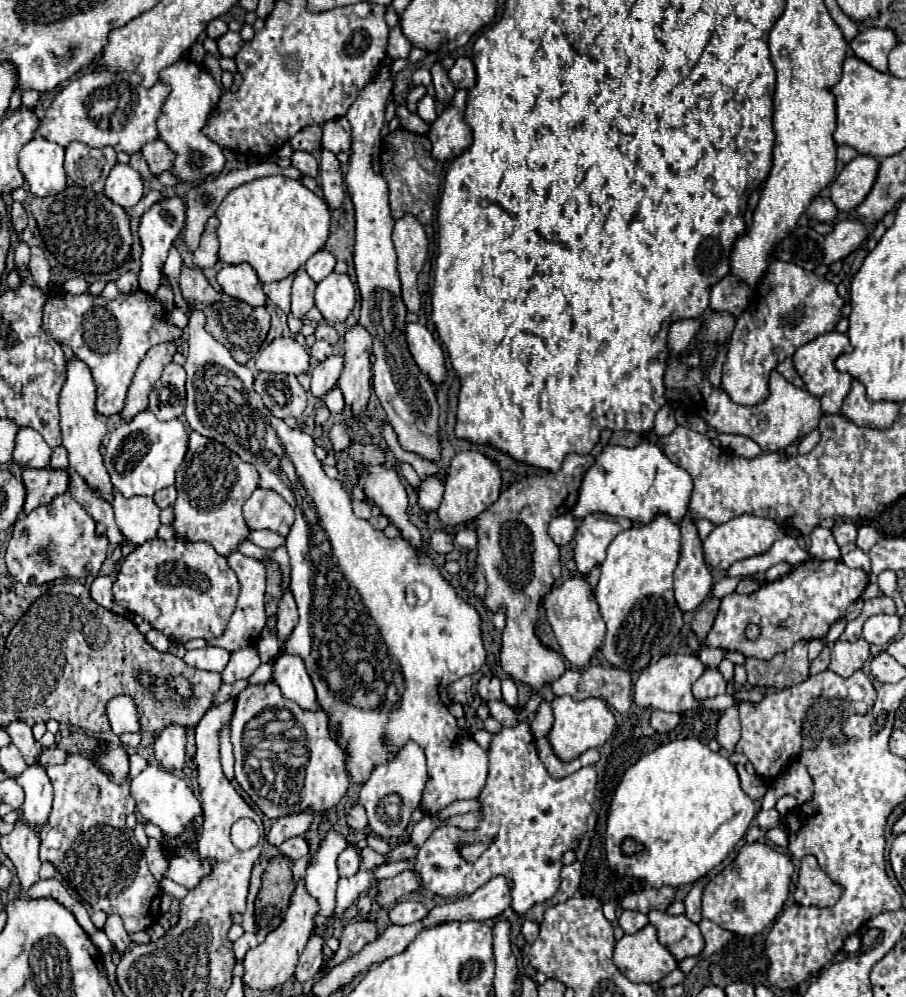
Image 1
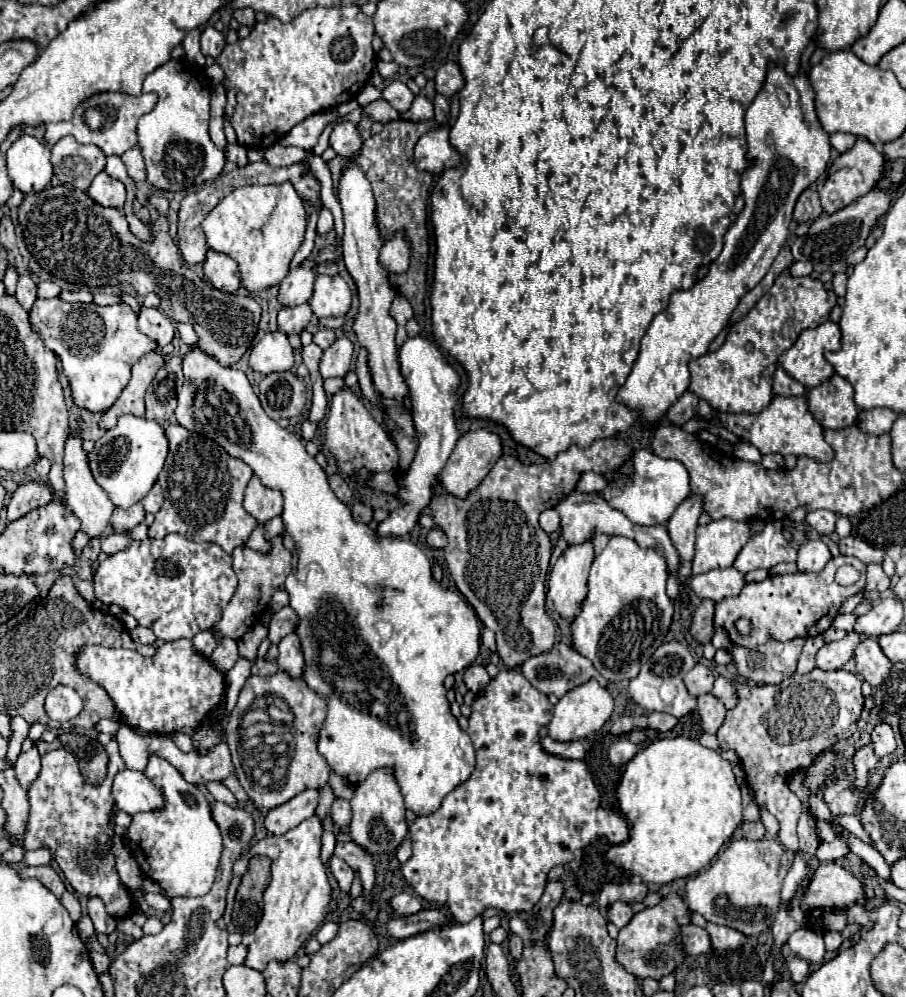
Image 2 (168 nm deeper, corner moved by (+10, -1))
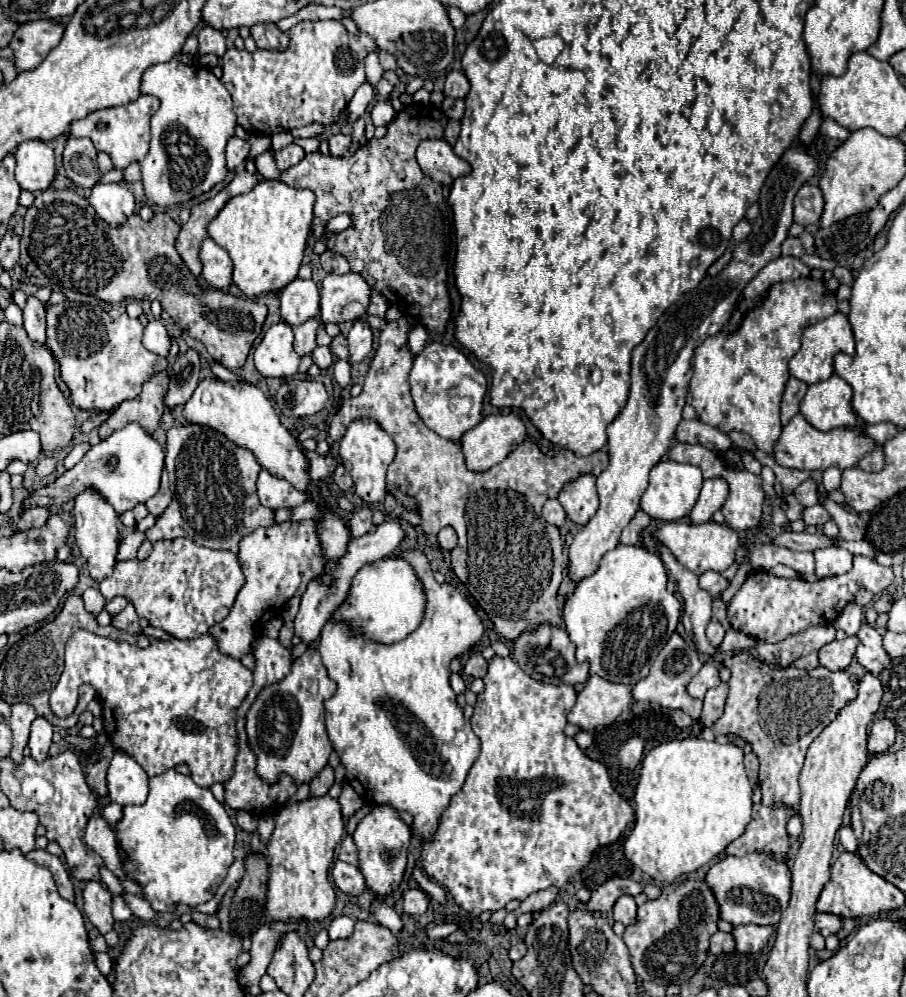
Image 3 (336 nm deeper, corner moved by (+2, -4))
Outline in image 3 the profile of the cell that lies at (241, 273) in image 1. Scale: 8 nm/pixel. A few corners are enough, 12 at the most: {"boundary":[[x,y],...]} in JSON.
{"boundary":[[210,237],[200,245],[202,277],[214,289],[232,285],[232,259]]}

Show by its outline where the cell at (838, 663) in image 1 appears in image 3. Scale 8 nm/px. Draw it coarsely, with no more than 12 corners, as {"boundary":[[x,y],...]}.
{"boundary":[[858,637],[834,639],[818,651],[830,671],[846,669],[856,653]]}

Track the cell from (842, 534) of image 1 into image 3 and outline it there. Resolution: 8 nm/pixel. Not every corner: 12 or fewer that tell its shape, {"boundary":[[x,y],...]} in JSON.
{"boundary":[[822,505],[806,507],[802,521],[806,525],[824,525],[830,519]]}

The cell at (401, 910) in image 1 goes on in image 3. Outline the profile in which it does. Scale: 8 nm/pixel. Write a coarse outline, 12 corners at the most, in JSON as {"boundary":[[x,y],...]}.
{"boundary":[[422,889],[404,893],[404,913],[422,915],[428,897]]}

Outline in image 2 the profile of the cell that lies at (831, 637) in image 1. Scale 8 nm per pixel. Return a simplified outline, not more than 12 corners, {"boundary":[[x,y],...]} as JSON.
{"boundary":[[838,614],[832,622],[836,630],[850,632],[856,616]]}

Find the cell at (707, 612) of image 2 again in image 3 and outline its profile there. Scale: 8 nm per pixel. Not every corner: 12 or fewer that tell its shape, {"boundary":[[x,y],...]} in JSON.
{"boundary":[[714,597],[712,621],[728,623],[726,603]]}

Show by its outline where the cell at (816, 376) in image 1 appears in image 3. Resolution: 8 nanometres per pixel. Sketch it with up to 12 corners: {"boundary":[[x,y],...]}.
{"boundary":[[836,311],[802,333],[790,373],[812,385],[854,353],[850,321]]}

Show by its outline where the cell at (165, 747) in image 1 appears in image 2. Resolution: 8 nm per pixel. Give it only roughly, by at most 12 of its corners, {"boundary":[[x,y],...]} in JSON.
{"boundary":[[168,760],[144,774],[166,808],[132,816],[126,842],[172,896],[204,896],[222,836],[210,802]]}

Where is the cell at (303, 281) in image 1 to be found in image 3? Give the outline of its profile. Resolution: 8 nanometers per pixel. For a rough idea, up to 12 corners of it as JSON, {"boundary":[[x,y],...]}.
{"boundary":[[320,319],[294,327],[294,351],[310,355],[316,349]]}

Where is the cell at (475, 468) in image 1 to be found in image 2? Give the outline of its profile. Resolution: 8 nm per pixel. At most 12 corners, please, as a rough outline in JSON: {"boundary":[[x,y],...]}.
{"boundary":[[464,434],[442,474],[442,488],[464,498],[502,454],[496,434]]}

